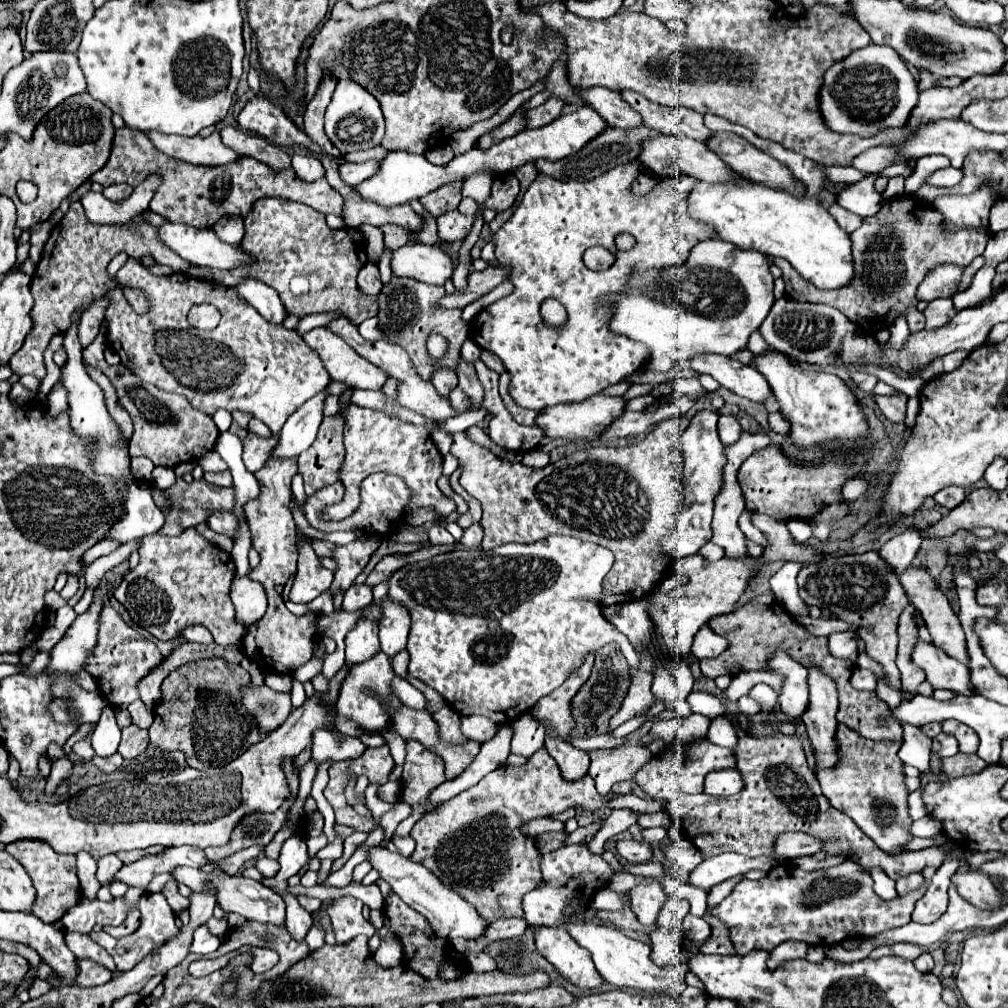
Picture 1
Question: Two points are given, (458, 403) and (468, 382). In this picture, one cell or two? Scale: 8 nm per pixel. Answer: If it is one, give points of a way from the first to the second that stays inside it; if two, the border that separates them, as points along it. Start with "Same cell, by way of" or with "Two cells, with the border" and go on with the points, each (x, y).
Two cells, with the border (457, 386), (468, 396), (469, 406), (471, 407), (471, 410)

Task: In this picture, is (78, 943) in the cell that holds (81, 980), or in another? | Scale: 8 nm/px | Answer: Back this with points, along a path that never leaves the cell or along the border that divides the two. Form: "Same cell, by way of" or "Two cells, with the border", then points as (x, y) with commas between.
Two cells, with the border (77, 959), (93, 959), (96, 963), (102, 964), (104, 965), (104, 967), (110, 969), (112, 973)

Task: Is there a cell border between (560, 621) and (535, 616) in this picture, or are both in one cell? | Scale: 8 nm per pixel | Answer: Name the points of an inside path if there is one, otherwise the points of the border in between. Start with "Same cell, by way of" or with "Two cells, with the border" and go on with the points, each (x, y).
Same cell, by way of (548, 625)

